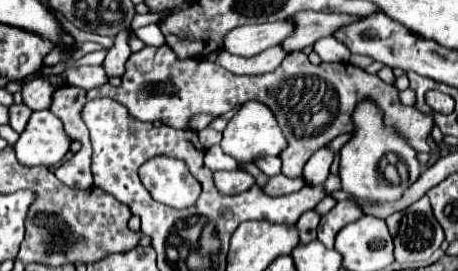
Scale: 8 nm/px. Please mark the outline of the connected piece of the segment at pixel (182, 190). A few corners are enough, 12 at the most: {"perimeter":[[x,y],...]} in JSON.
{"perimeter":[[155,157],[139,177],[155,201],[191,207],[201,185],[171,157]]}

